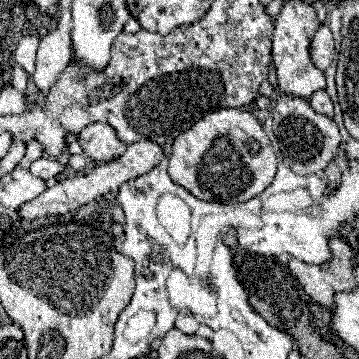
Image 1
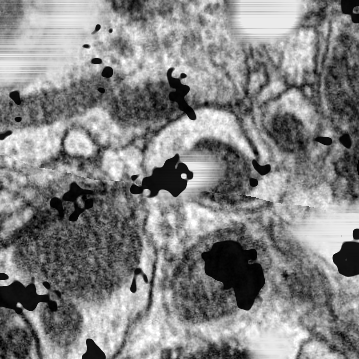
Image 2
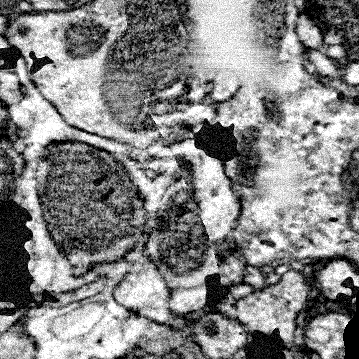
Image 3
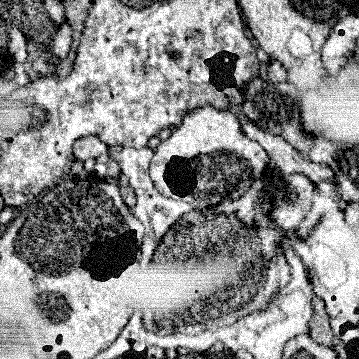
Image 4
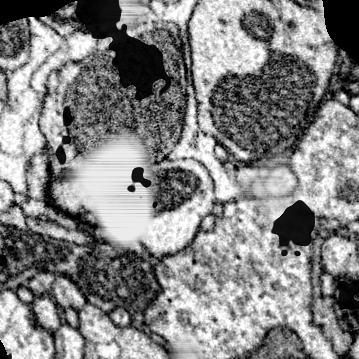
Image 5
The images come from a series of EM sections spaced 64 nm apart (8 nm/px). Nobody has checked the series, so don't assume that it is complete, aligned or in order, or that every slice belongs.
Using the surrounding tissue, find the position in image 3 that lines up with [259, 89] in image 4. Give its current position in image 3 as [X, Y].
[246, 260]

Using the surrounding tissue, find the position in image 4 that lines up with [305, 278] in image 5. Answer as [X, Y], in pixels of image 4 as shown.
[90, 48]

